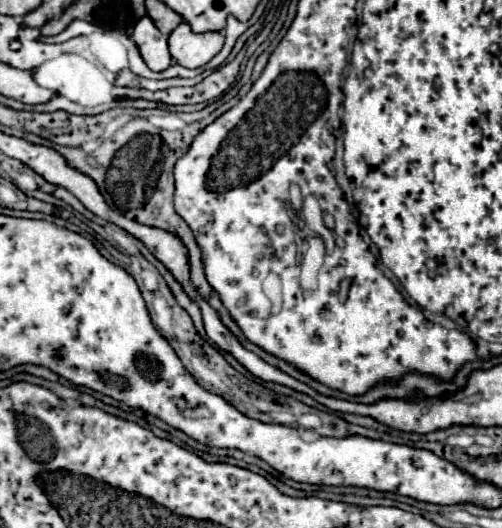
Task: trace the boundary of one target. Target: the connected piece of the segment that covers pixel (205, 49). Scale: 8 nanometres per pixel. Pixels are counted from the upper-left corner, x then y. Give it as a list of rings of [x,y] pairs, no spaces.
[[[180,23],[170,35],[168,35],[168,47],[170,55],[180,63],[182,67],[196,69],[204,67],[224,45],[222,33],[194,33],[188,23]]]

